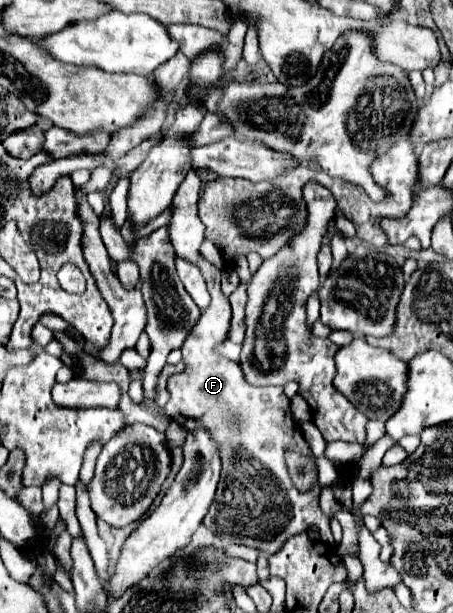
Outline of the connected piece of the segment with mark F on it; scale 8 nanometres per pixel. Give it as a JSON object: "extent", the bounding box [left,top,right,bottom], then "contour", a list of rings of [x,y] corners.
{"extent":[163,171,335,555],"contour":[[[189,171],[173,197],[169,235],[177,255],[199,265],[211,293],[211,305],[203,311],[199,325],[191,329],[191,337],[183,343],[181,351],[187,369],[169,377],[167,389],[171,399],[163,411],[189,431],[207,429],[219,445],[221,479],[203,525],[227,543],[255,543],[253,547],[267,555],[277,553],[289,537],[307,531],[309,525],[320,529],[323,543],[335,547],[330,522],[319,509],[319,487],[315,485],[311,491],[299,493],[287,475],[285,449],[301,453],[311,453],[311,449],[291,417],[283,387],[253,387],[243,379],[239,363],[215,355],[215,347],[227,339],[231,307],[221,293],[221,271],[199,255],[203,243],[203,225],[197,215],[199,193],[201,181],[195,171]]]}

